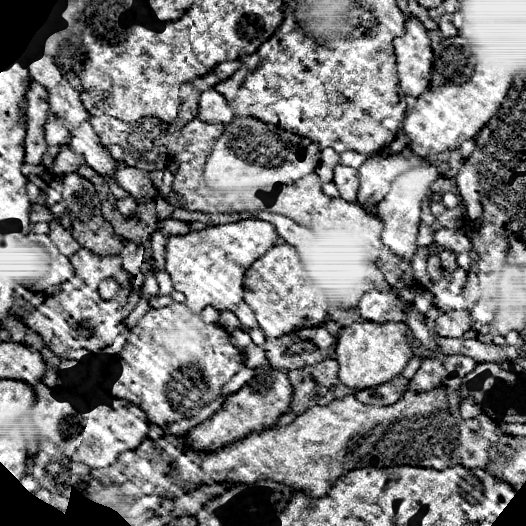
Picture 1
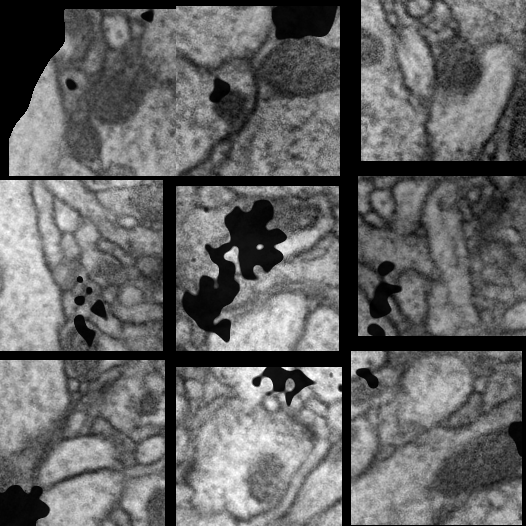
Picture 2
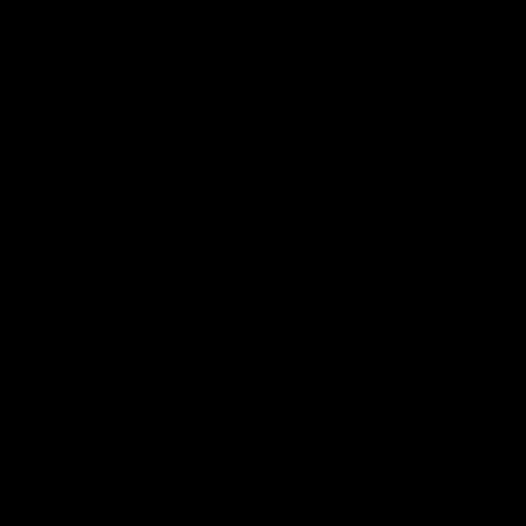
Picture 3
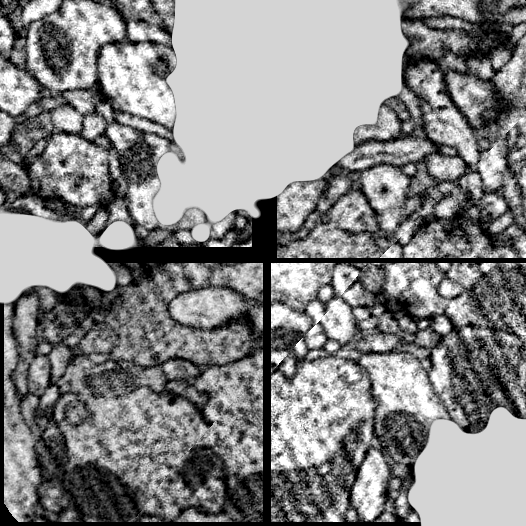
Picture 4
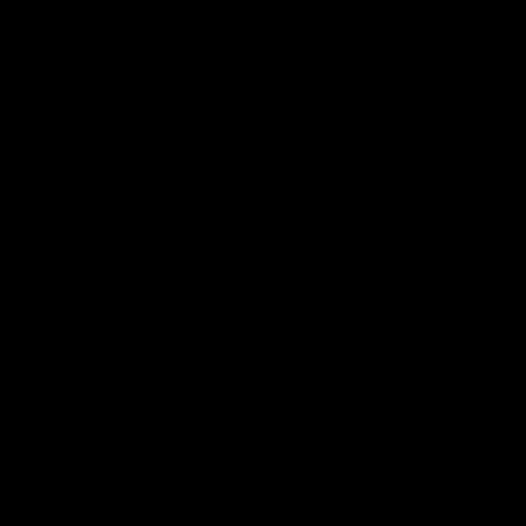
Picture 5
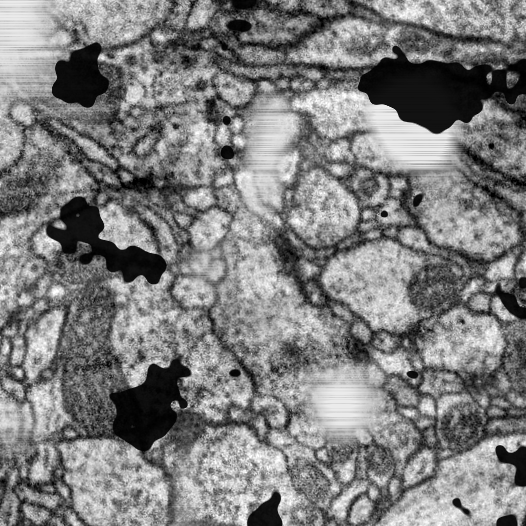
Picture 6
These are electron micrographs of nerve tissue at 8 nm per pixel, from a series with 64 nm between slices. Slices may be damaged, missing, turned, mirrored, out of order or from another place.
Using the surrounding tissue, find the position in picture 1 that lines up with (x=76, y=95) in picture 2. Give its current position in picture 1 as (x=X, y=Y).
(x=76, y=8)

